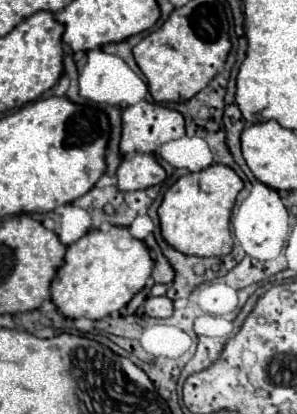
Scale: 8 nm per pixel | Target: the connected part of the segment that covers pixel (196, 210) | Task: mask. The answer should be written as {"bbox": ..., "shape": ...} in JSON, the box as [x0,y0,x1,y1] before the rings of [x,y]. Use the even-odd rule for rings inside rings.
{"bbox":[158,164,242,256],"shape":[[[212,164],[200,172],[178,178],[164,194],[158,208],[162,238],[186,256],[226,256],[232,252],[230,214],[238,192],[242,190],[240,176],[224,166]]]}

